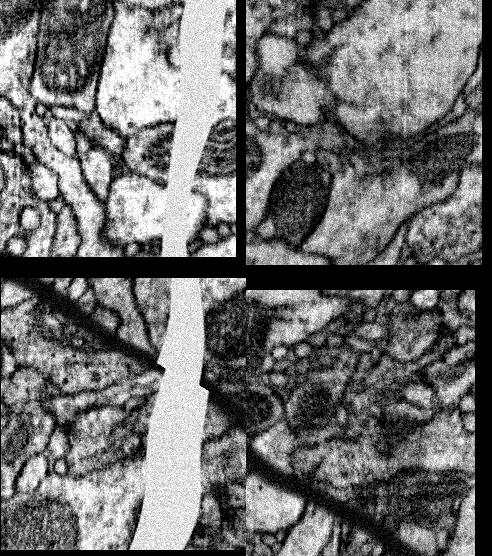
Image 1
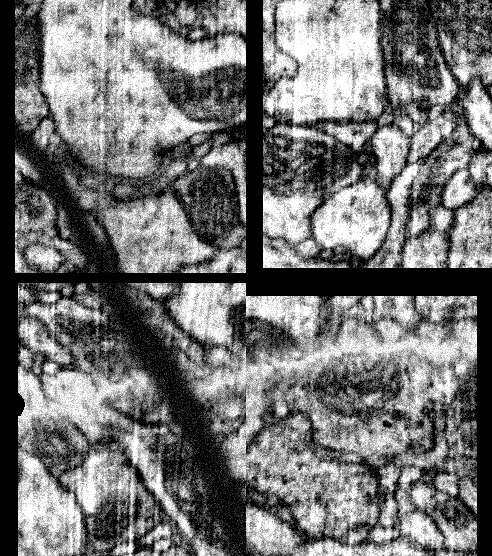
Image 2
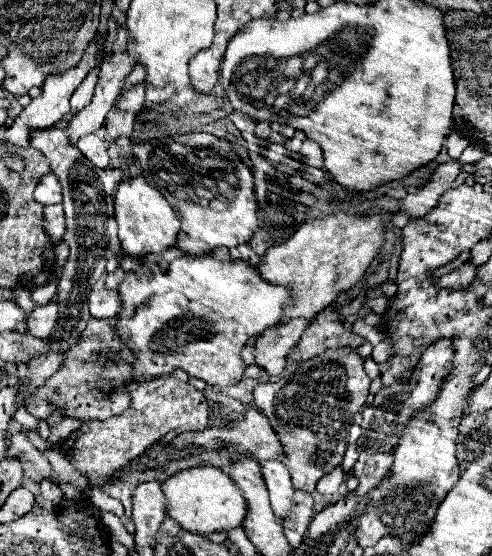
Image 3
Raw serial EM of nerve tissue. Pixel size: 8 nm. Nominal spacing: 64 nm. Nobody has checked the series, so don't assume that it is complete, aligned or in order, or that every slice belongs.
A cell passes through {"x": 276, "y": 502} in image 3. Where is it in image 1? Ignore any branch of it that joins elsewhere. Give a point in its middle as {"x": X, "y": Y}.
{"x": 303, "y": 546}

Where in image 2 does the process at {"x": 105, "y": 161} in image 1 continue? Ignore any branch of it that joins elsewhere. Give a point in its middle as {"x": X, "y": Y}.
{"x": 388, "y": 144}

